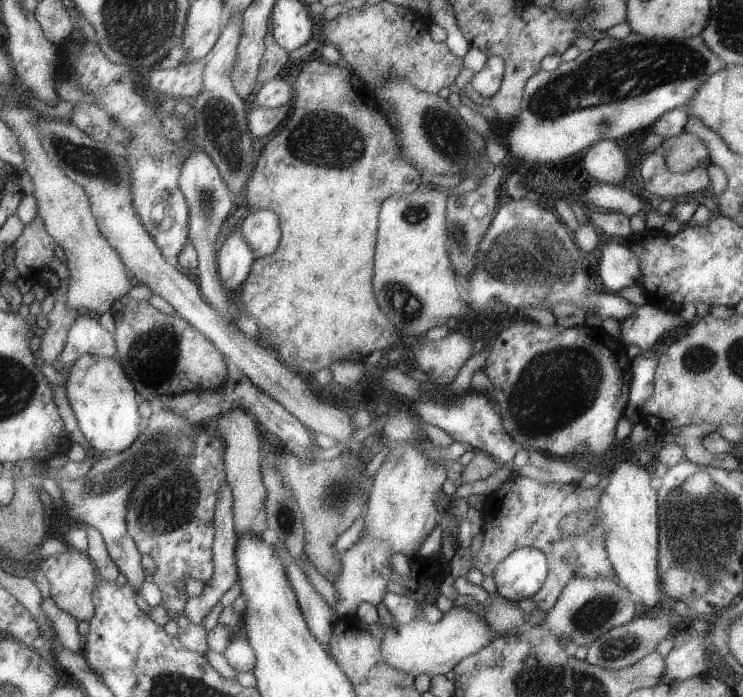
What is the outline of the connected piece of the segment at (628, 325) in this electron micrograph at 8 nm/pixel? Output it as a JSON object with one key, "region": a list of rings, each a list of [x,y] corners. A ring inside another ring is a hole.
{"region":[[[645,304],[628,319],[620,323],[622,342],[628,346],[638,346],[641,351],[647,351],[657,340],[668,331],[678,327],[678,313],[663,311],[658,306]]]}

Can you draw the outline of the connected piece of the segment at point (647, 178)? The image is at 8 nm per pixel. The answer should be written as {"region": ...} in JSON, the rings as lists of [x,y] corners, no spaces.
{"region":[[[648,152],[641,160],[640,172],[646,189],[651,194],[680,201],[689,192],[698,192],[710,186],[708,171],[704,167],[688,173],[672,173],[665,160],[655,152]]]}

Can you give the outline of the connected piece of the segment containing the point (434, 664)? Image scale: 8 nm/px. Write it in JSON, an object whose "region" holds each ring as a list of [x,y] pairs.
{"region":[[[383,602],[375,608],[379,614],[379,625],[376,630],[382,637],[382,644],[380,644],[382,660],[390,668],[398,672],[406,672],[414,677],[421,674],[446,675],[456,667],[459,661],[480,652],[486,644],[496,638],[482,618],[478,618],[474,612],[460,606],[453,606],[436,624],[430,624],[424,620],[398,624],[398,620],[394,620]]]}

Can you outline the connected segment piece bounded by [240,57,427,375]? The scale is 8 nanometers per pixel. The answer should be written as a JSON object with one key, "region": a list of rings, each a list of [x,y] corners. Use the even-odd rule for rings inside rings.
{"region":[[[322,57],[310,60],[306,68],[302,70],[295,84],[296,99],[293,104],[293,113],[286,124],[286,128],[270,142],[259,158],[259,163],[254,173],[254,178],[249,182],[246,192],[250,209],[252,212],[268,209],[281,216],[284,240],[282,246],[273,255],[257,259],[253,264],[253,271],[250,278],[243,284],[241,300],[247,307],[260,326],[260,338],[270,340],[275,348],[279,350],[289,367],[297,372],[308,372],[315,374],[324,368],[331,369],[334,364],[342,362],[351,365],[363,362],[367,357],[374,355],[376,350],[389,350],[389,347],[396,342],[402,342],[402,336],[396,334],[396,328],[378,308],[374,288],[372,288],[372,272],[374,272],[374,246],[376,246],[376,234],[380,230],[381,204],[398,194],[410,194],[416,188],[427,185],[425,178],[414,165],[411,165],[401,156],[401,148],[398,146],[396,134],[390,126],[382,108],[378,106],[378,100],[367,84],[357,75],[346,63],[331,63]]]}

